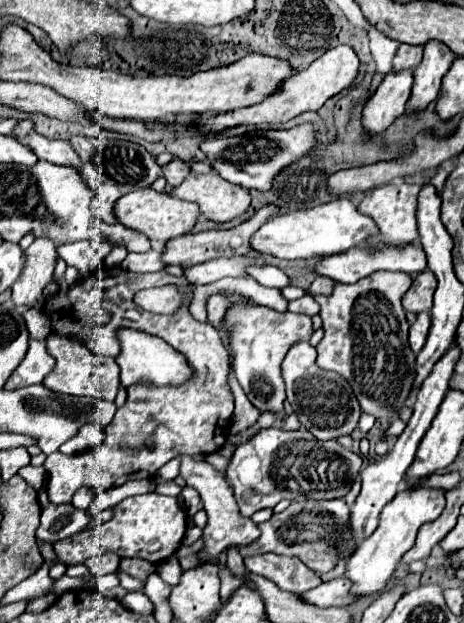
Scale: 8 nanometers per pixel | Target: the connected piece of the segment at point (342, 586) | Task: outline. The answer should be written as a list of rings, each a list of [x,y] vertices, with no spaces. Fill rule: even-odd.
[[[339,577],[333,581],[325,581],[319,587],[311,589],[309,593],[303,593],[301,599],[319,605],[319,607],[347,607],[355,601],[361,601],[363,597],[357,597],[355,593],[351,593],[353,581],[347,577]]]

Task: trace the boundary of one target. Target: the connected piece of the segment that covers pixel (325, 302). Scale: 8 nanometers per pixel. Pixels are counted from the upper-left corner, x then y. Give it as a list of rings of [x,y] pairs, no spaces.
[[[375,271],[357,283],[333,283],[331,295],[315,295],[321,305],[325,337],[317,345],[317,365],[341,375],[353,389],[361,409],[379,419],[387,431],[391,419],[407,403],[415,381],[415,353],[409,349],[409,321],[401,299],[411,287],[411,275],[401,271]]]

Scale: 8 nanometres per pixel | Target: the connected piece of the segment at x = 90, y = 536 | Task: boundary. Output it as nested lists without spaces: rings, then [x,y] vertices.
[[[145,493],[145,495],[137,495],[137,497],[129,497],[121,501],[111,521],[97,525],[93,529],[81,531],[69,539],[57,541],[53,547],[57,559],[51,563],[77,565],[77,563],[85,563],[89,557],[95,557],[103,551],[113,551],[119,557],[137,557],[143,551],[145,561],[151,561],[157,565],[159,561],[171,557],[177,551],[185,531],[187,531],[187,513],[179,505],[177,497]]]

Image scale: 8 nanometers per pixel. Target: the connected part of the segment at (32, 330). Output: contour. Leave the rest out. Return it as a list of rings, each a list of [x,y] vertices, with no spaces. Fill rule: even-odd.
[[[33,307],[33,309],[27,309],[23,313],[23,319],[27,323],[27,331],[29,331],[29,337],[31,339],[45,339],[47,337],[47,331],[51,331],[51,327],[47,325],[47,313],[39,307]]]

